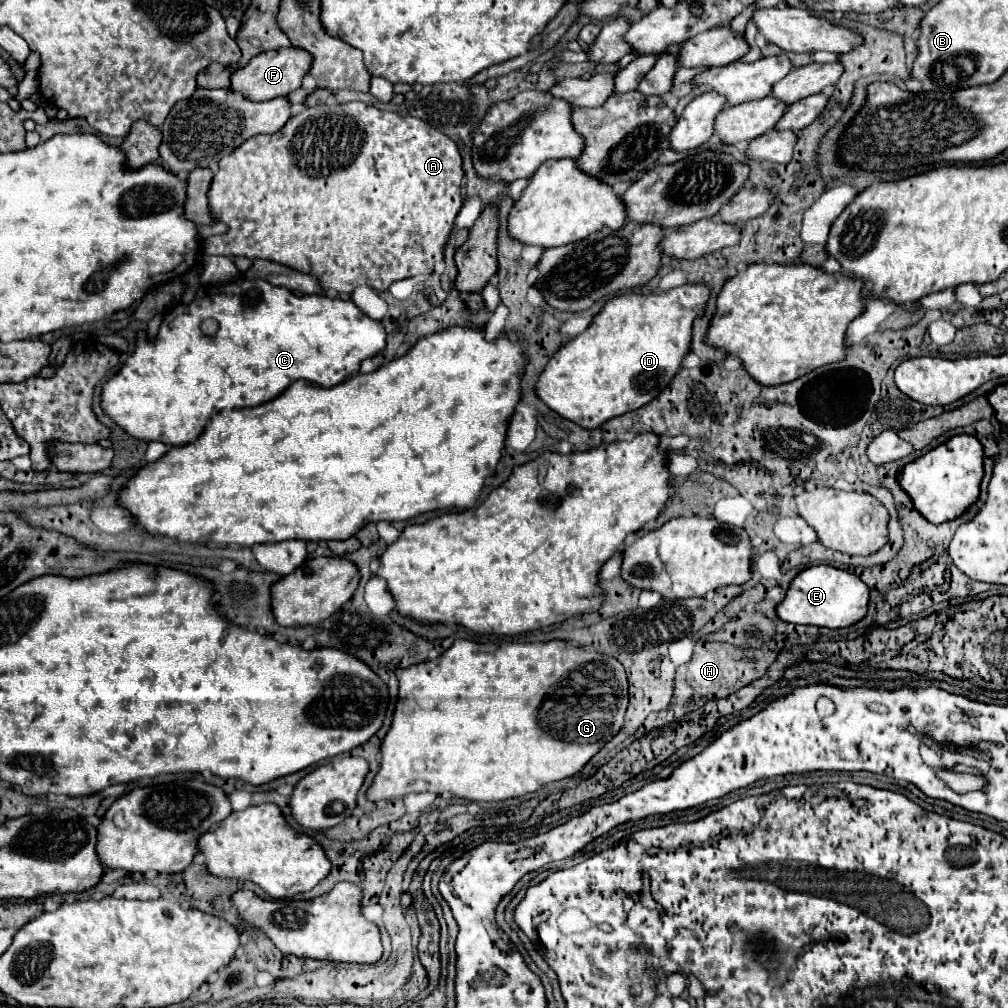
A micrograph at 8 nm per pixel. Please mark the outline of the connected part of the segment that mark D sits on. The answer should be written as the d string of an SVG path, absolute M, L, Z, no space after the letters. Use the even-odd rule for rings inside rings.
M686 283L670 291L652 291L646 295L624 293L610 299L594 317L592 325L568 341L562 351L552 357L552 363L548 363L540 375L540 381L536 383L538 397L558 415L574 421L584 429L594 429L612 417L640 409L642 405L656 399L674 379L674 375L680 373L682 359L690 353L692 325L696 319L704 317L708 299L710 287L700 283Z

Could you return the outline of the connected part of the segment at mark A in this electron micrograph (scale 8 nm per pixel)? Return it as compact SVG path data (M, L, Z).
M332 103L332 105L318 105L308 107L304 113L294 115L284 129L272 135L256 135L242 143L232 155L226 155L220 159L220 169L212 179L210 187L210 211L214 217L224 221L228 225L228 233L220 237L208 237L202 241L202 251L206 255L226 255L226 257L250 257L250 259L268 259L274 263L288 265L296 271L316 275L324 287L324 291L336 291L352 295L352 291L360 285L368 285L376 291L386 291L394 281L406 279L406 277L420 277L420 275L432 275L436 269L436 263L444 261L444 245L450 239L450 233L454 229L456 217L464 205L462 199L462 157L456 147L456 143L444 135L442 131L430 129L422 119L416 117L400 117L390 111L380 111L376 107L370 107L366 103Z

